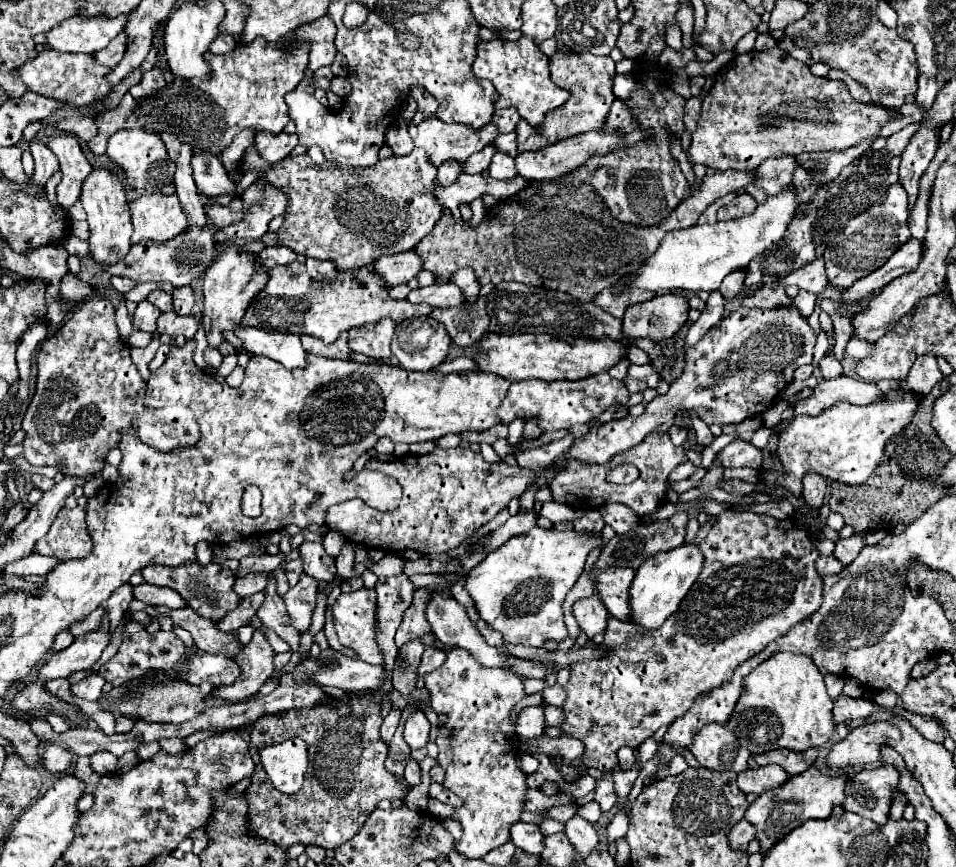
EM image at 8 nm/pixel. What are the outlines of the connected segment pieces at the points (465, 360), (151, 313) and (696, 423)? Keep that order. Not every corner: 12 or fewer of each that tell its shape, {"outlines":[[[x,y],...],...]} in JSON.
{"outlines":[[[462,356],[433,369],[441,374],[476,370],[472,358]],[[147,300],[137,304],[133,326],[143,332],[157,332],[159,310]],[[689,411],[696,440],[709,446],[713,440],[709,427]]]}

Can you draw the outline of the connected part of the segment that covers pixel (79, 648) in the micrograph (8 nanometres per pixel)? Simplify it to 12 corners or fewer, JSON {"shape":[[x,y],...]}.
{"shape":[[107,622],[39,668],[39,682],[89,670],[109,644]]}

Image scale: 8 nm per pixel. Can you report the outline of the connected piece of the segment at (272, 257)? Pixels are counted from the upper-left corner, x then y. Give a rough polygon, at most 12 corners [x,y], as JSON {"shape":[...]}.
{"shape":[[285,246],[267,248],[257,254],[269,268],[277,264],[305,262],[303,256]]}

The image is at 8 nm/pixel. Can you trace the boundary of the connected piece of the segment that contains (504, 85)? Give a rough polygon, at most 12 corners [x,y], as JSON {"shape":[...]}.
{"shape":[[531,38],[481,42],[473,74],[493,82],[495,108],[539,128],[569,100]]}

